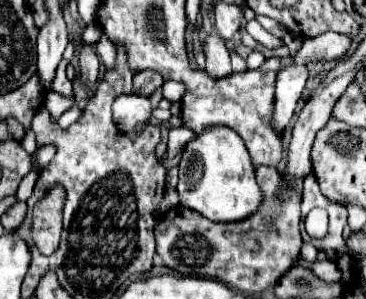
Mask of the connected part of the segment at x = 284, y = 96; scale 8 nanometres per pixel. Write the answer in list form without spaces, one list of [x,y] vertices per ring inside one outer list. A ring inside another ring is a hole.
[[[291,64],[289,68],[283,68],[277,76],[277,92],[275,92],[275,114],[273,114],[273,126],[277,132],[281,132],[297,106],[297,100],[303,94],[305,82],[307,82],[309,70],[301,64]]]

